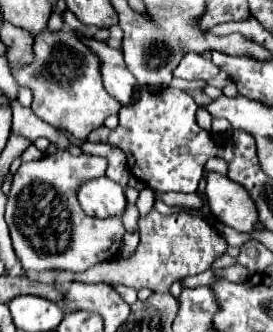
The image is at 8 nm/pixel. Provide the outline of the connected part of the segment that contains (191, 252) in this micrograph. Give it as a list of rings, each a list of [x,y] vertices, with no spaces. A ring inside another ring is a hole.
[[[152,209],[148,215],[138,219],[138,231],[140,231],[140,245],[136,251],[120,261],[108,261],[100,263],[96,267],[90,267],[84,273],[68,273],[68,271],[56,271],[56,285],[66,289],[70,283],[122,283],[134,289],[148,287],[150,291],[164,293],[170,289],[170,285],[176,279],[184,279],[190,275],[204,273],[210,269],[216,257],[226,253],[228,243],[200,217],[190,213],[176,213],[176,215],[162,215],[156,209]]]

